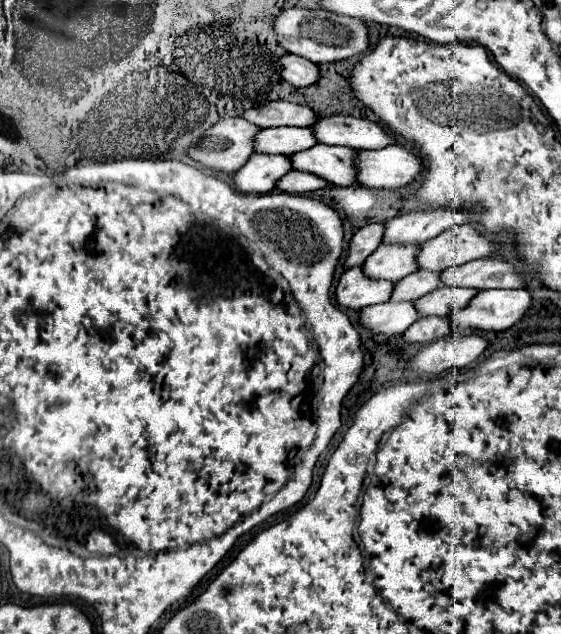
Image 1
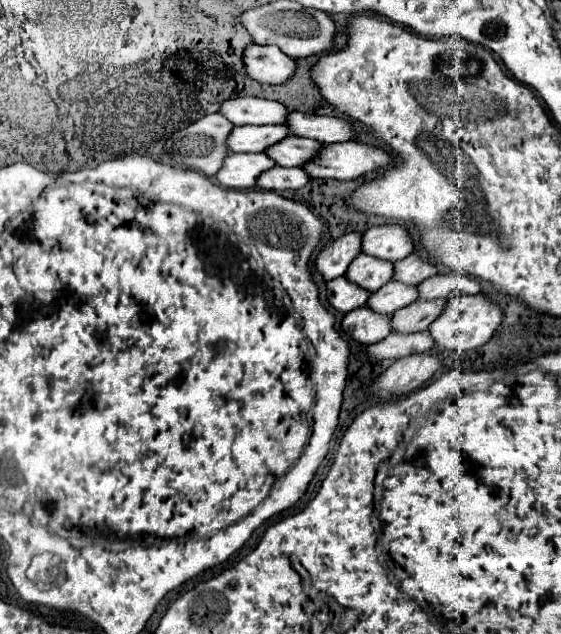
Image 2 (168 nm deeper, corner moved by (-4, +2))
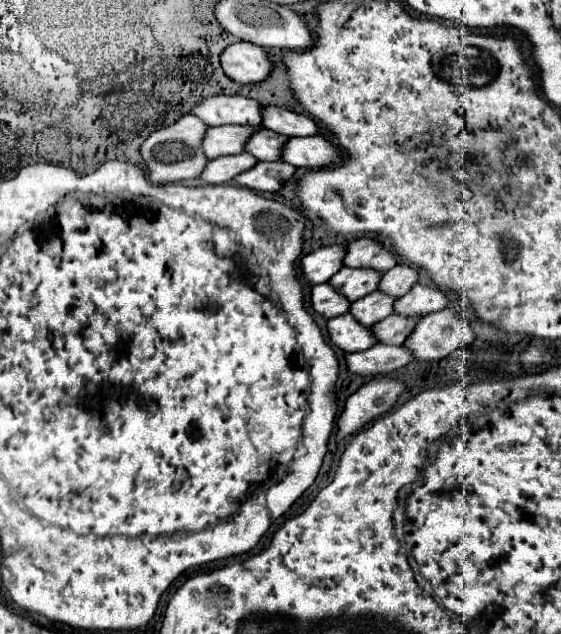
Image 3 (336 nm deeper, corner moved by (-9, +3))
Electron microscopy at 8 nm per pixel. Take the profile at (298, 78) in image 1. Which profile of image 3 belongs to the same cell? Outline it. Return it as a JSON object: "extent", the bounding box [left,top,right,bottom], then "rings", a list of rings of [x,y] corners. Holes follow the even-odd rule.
{"extent":[222,43,274,83],"rings":[[[234,43],[222,53],[222,67],[228,77],[240,83],[260,83],[270,77],[274,63],[268,51],[254,43]]]}

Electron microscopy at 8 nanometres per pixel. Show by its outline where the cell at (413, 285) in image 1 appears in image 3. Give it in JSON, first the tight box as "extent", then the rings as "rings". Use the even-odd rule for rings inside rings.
{"extent":[350,293,396,327],"rings":[[[370,293],[358,301],[352,303],[350,313],[360,321],[364,327],[372,327],[378,321],[386,319],[388,315],[394,313],[394,301],[396,297],[386,297],[386,293]]]}

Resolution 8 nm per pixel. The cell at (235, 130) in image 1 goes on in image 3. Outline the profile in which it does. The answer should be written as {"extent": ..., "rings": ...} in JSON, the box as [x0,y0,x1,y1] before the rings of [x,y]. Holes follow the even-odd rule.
{"extent":[142,115,210,183],"rings":[[[188,115],[176,121],[174,125],[168,125],[160,131],[154,131],[142,145],[142,157],[148,167],[148,177],[154,183],[174,183],[174,181],[184,181],[184,179],[194,179],[198,177],[204,169],[206,163],[210,161],[206,153],[202,153],[202,137],[206,137],[206,121],[198,121],[198,117]]]}

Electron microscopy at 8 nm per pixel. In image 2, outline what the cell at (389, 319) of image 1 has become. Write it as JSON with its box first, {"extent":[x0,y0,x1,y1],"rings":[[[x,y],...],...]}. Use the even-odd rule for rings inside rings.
{"extent":[341,308,389,344],"rings":[[[357,308],[347,312],[341,320],[341,328],[359,344],[375,344],[389,336],[389,316],[377,314],[369,308]]]}

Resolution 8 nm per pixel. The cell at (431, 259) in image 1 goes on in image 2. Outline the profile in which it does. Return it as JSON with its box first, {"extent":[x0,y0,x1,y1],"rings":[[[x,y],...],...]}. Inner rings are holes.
{"extent":[393,254,437,286],"rings":[[[411,254],[401,262],[393,264],[393,280],[395,282],[403,282],[407,286],[417,286],[419,282],[427,280],[429,276],[433,276],[437,272],[437,268],[429,262],[425,262],[425,258]]]}

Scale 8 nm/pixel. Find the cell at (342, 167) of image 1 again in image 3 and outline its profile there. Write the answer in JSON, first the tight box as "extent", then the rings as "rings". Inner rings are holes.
{"extent":[246,129,288,161],"rings":[[[262,129],[250,137],[250,141],[246,143],[246,151],[252,153],[258,161],[278,161],[282,159],[286,141],[288,137],[282,137],[280,133],[274,133],[270,129]]]}

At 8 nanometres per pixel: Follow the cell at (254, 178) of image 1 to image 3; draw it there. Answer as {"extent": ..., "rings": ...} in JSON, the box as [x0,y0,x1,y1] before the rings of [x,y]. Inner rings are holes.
{"extent":[200,153,258,185],"rings":[[[238,153],[238,155],[230,155],[230,157],[218,157],[212,159],[204,173],[200,175],[200,179],[208,185],[218,185],[218,183],[230,183],[236,175],[244,173],[246,169],[252,169],[258,163],[258,159],[250,153]]]}

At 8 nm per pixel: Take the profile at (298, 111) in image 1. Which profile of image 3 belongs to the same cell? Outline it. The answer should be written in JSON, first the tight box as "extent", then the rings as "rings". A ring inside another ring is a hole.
{"extent":[192,97,262,125],"rings":[[[210,97],[196,105],[192,113],[204,119],[208,125],[262,125],[262,121],[248,121],[248,119],[262,119],[262,105],[250,97]]]}

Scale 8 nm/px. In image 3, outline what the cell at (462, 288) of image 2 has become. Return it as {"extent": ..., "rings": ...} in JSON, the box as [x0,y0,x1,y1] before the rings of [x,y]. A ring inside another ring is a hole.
{"extent":[394,283,448,315],"rings":[[[416,283],[410,293],[406,293],[404,297],[400,297],[394,305],[394,311],[400,313],[400,315],[428,315],[428,313],[434,313],[438,309],[444,309],[448,305],[448,295],[440,289],[434,289],[434,287],[428,287],[428,285],[420,285]]]}

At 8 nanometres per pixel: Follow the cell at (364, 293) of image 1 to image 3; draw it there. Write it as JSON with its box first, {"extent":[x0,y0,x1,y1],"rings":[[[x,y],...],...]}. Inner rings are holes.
{"extent":[312,283,350,319],"rings":[[[320,283],[320,285],[312,287],[312,307],[326,319],[332,319],[332,317],[348,313],[350,301],[346,301],[346,297],[342,297],[342,293],[334,291],[334,287],[330,283]]]}

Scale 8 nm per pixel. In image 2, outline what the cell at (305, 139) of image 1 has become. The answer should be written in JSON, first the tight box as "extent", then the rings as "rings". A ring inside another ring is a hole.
{"extent":[227,126,289,152],"rings":[[[235,126],[227,136],[227,150],[233,152],[263,152],[271,142],[289,136],[289,128],[279,126]]]}

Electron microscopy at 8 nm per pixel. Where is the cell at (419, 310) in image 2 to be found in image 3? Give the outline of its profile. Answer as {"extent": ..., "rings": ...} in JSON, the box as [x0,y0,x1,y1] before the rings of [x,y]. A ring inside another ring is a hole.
{"extent":[372,313,420,345],"rings":[[[392,313],[384,321],[376,323],[372,327],[372,331],[374,331],[374,335],[376,335],[376,339],[380,343],[404,345],[406,337],[414,331],[414,327],[416,327],[418,321],[420,321],[420,317],[398,317],[396,313]]]}

